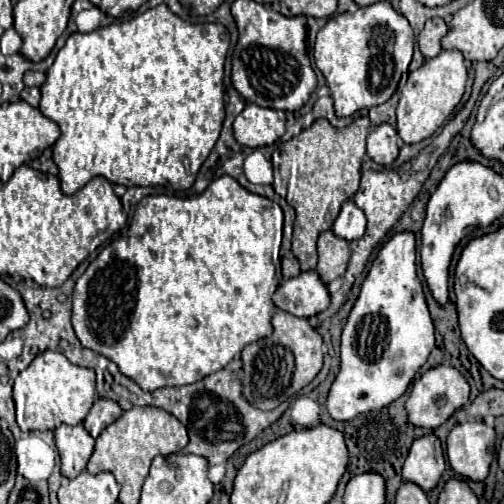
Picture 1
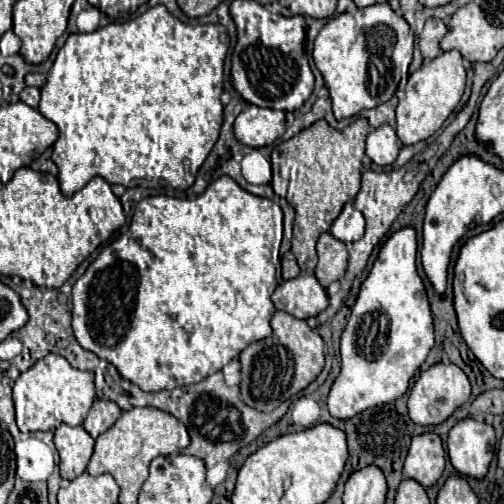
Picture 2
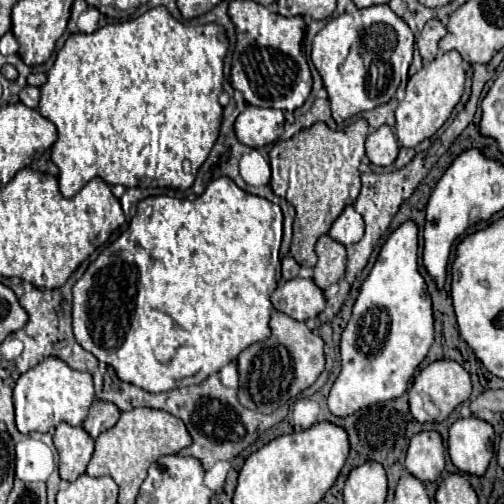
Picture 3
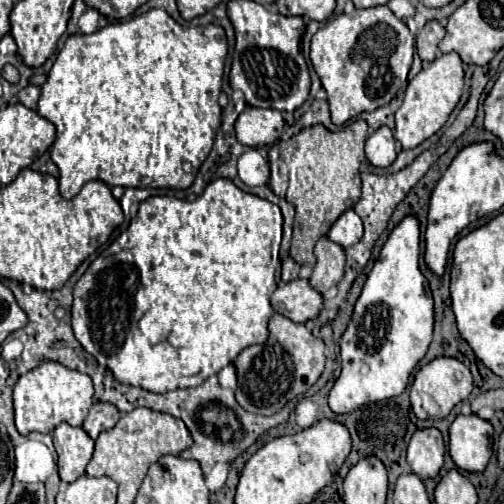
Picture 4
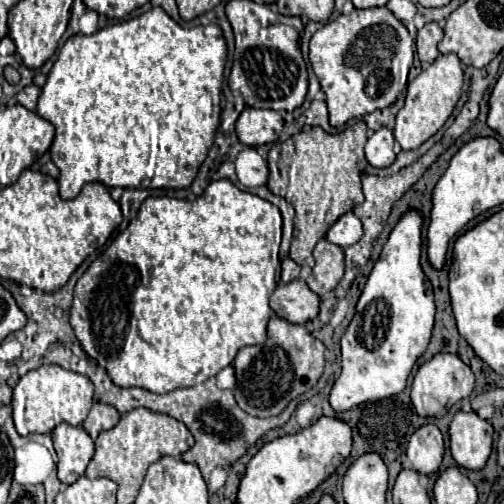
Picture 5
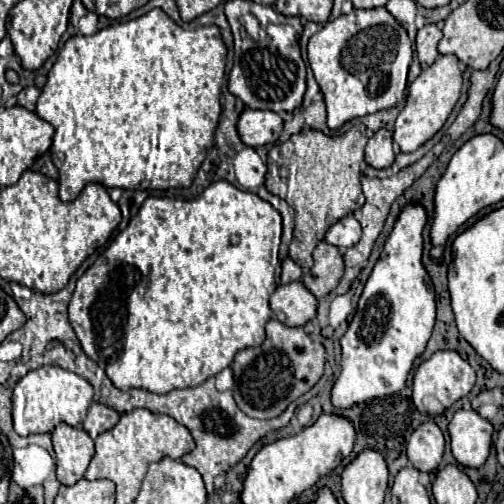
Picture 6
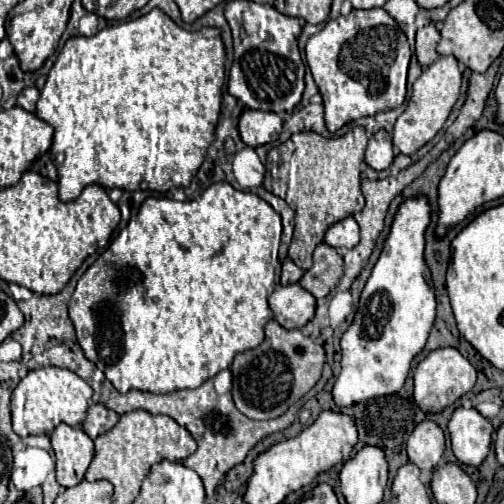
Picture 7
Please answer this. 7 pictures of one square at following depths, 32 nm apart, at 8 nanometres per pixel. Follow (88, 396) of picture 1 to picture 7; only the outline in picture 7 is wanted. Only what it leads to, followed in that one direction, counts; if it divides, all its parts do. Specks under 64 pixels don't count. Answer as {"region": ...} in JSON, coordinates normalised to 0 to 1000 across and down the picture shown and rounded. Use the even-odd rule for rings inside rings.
{"region":[[[91,726],[60,734],[24,778],[24,845],[36,865],[99,861],[115,841],[159,845],[171,829],[183,790],[183,770],[171,754],[139,734],[115,726]]]}

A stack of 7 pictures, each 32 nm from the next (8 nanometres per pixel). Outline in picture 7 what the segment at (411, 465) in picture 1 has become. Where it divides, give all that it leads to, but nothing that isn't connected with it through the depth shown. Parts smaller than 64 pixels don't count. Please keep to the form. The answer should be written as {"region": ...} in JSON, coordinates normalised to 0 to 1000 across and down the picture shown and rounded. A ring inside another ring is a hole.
{"region":[[[857,833],[833,837],[806,877],[806,897],[833,933],[861,933],[881,901],[881,857]]]}

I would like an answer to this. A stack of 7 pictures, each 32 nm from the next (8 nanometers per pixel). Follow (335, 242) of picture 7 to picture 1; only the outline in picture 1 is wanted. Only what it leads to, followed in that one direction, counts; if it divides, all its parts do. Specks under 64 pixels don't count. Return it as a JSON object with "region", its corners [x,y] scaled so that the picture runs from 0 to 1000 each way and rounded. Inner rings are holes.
{"region":[[[687,397],[679,405],[671,433],[659,444],[659,460],[694,480],[694,476],[722,468],[722,452],[726,452],[722,421],[714,413],[706,413],[706,405],[698,397]]]}

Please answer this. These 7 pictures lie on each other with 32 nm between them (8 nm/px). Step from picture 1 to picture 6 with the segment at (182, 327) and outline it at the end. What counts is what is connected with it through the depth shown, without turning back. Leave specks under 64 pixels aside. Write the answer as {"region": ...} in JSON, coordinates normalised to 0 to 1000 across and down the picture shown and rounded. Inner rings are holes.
{"region":[[[452,357],[421,361],[401,389],[385,395],[349,395],[323,391],[290,393],[278,409],[278,421],[258,437],[254,448],[218,480],[218,488],[190,512],[190,520],[167,540],[167,548],[151,560],[151,575],[143,583],[143,599],[135,611],[139,643],[163,683],[163,694],[175,710],[183,710],[222,754],[222,762],[238,774],[282,770],[306,782],[329,782],[349,770],[393,766],[417,746],[429,746],[437,734],[460,722],[472,694],[492,687],[516,687],[528,671],[524,647],[540,627],[534,607],[536,583],[548,573],[546,528],[540,522],[540,478],[558,476],[560,433],[552,417],[500,381],[472,377]]]}

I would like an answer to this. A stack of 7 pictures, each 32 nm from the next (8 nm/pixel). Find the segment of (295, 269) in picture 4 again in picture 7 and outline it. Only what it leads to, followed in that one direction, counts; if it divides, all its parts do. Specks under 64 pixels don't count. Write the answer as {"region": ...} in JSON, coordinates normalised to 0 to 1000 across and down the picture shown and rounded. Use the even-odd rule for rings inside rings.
{"region":[[[567,512],[563,520],[560,520],[560,552],[556,552],[556,560],[567,567],[567,563],[583,563],[583,560],[591,560],[595,552],[599,552],[599,532],[591,532],[575,512]]]}

